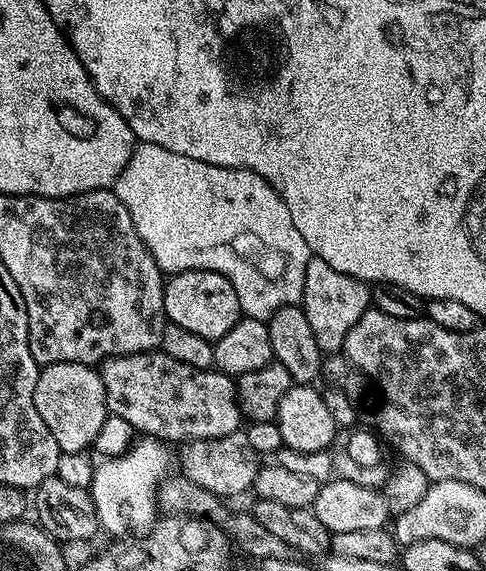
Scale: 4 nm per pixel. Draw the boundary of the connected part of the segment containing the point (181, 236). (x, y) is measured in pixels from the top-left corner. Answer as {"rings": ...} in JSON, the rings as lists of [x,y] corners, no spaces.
{"rings":[[[138,142],[134,146],[131,161],[127,163],[127,169],[123,169],[123,173],[119,173],[111,191],[112,194],[117,194],[118,201],[125,206],[125,211],[129,214],[130,221],[133,222],[130,223],[132,230],[139,233],[143,245],[147,245],[151,257],[155,257],[159,269],[166,276],[172,277],[184,271],[214,271],[227,277],[227,281],[231,281],[231,285],[239,297],[242,316],[250,319],[268,321],[277,311],[300,304],[303,297],[303,277],[307,273],[311,252],[307,241],[303,241],[299,229],[295,229],[295,221],[291,221],[291,209],[287,209],[287,205],[281,199],[281,194],[266,179],[259,177],[257,171],[248,171],[242,167],[211,165],[207,161],[195,161],[195,157],[183,157],[183,153],[171,153],[171,149],[163,149],[163,145]]]}

